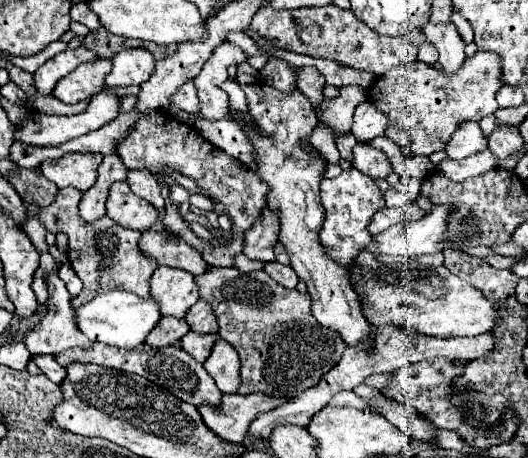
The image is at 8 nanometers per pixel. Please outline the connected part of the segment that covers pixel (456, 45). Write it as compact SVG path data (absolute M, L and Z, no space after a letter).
M428 22L426 28L422 30L428 38L428 42L434 44L434 48L438 50L440 54L440 66L442 66L442 72L446 76L454 76L462 62L466 60L464 56L464 42L462 38L458 36L456 32L456 26L454 24L434 24L434 22Z

